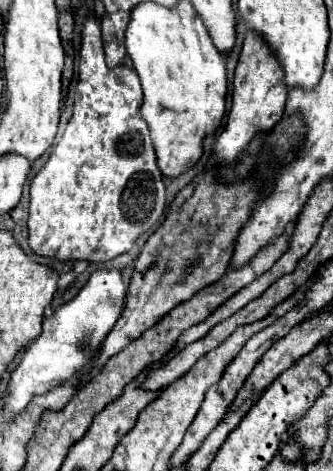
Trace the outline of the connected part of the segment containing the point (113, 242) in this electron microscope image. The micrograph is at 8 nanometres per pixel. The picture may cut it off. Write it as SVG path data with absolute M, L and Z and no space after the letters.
M89 16L83 26L73 116L63 138L53 148L47 164L31 180L31 210L27 226L29 248L35 254L59 262L87 260L103 264L129 252L135 240L161 220L165 212L165 186L157 168L147 122L141 118L141 102L143 90L137 82L135 70L129 66L119 66L113 70L107 68L101 44L101 28L95 18Z

